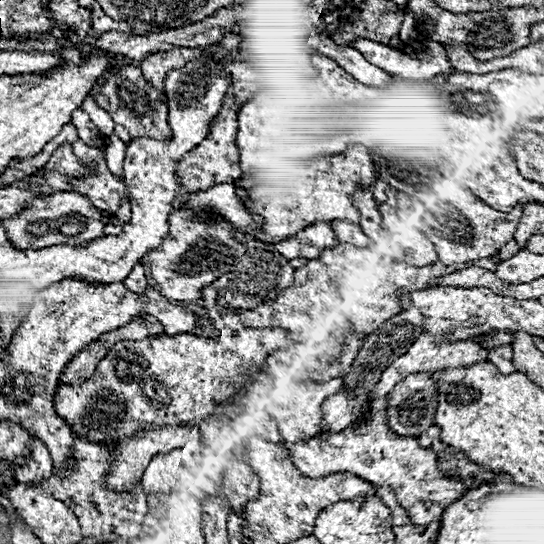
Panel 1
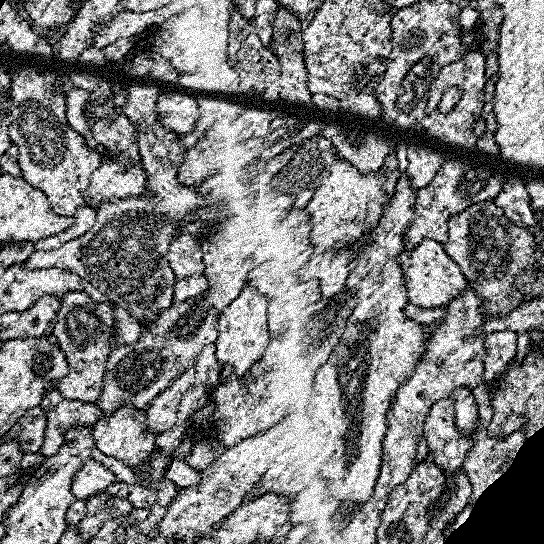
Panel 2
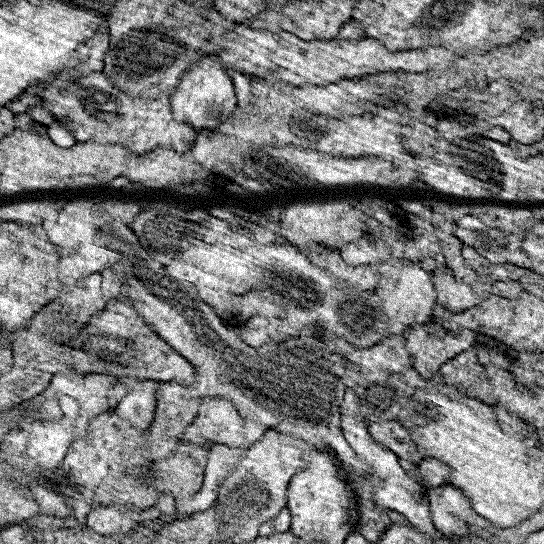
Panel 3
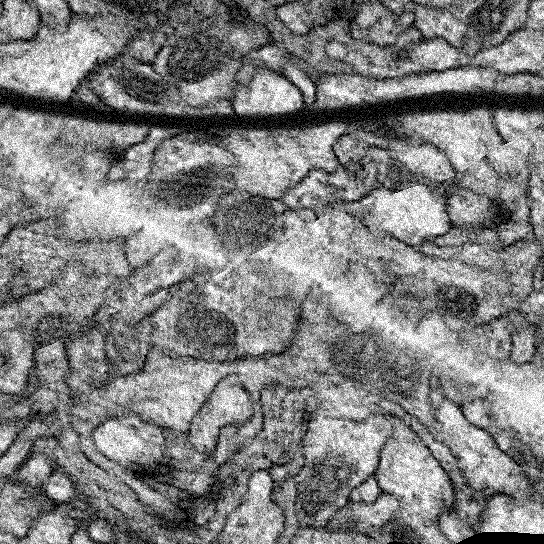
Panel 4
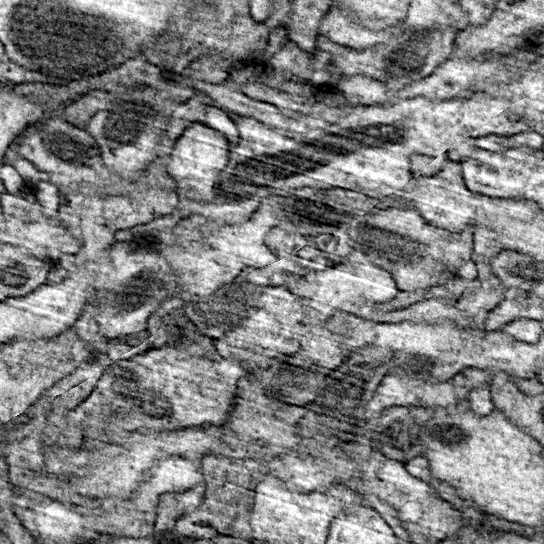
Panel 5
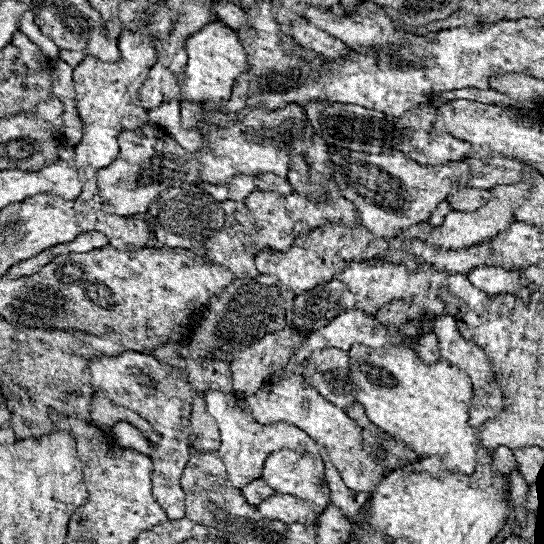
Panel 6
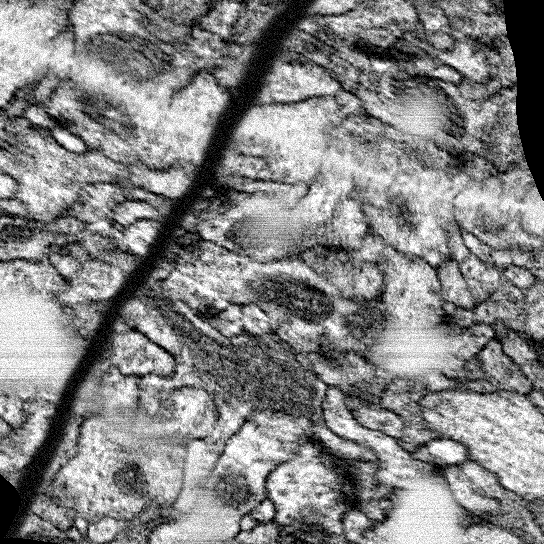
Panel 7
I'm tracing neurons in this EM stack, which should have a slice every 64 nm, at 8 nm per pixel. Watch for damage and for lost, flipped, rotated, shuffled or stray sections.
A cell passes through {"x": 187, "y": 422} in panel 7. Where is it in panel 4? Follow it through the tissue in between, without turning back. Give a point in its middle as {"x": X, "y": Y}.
{"x": 343, "y": 399}

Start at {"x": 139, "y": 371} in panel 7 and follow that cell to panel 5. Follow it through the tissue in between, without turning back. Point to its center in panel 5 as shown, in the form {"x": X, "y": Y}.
{"x": 162, "y": 391}

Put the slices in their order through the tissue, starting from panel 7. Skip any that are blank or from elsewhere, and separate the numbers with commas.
7, 3, 2, 4, 5, 1, 6

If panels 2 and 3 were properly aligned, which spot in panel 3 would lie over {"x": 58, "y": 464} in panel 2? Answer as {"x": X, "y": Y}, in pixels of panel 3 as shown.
{"x": 471, "y": 327}

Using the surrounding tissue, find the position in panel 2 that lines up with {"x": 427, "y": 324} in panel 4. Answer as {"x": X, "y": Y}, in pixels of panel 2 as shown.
{"x": 134, "y": 332}

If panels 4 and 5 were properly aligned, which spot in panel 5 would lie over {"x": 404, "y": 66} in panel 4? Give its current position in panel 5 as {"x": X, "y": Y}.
{"x": 326, "y": 101}

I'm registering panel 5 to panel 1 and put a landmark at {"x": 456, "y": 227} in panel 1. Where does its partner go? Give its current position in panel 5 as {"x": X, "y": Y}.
{"x": 412, "y": 255}

